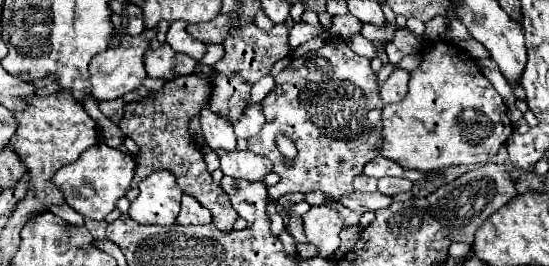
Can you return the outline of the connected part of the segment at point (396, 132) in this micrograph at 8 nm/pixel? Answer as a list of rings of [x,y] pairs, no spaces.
[[[447,41],[425,44],[421,65],[411,73],[409,91],[403,101],[383,107],[383,147],[381,155],[393,159],[401,167],[417,171],[437,171],[453,165],[487,163],[505,145],[513,133],[507,107],[493,85],[481,75],[473,59]]]

